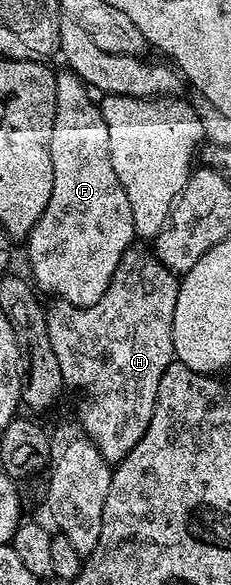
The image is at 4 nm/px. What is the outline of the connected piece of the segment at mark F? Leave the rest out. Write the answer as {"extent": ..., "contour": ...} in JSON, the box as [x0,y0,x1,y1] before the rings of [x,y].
{"extent":[28,72,135,306],"contour":[[[63,72],[57,79],[56,120],[52,128],[52,196],[48,208],[44,208],[44,216],[40,216],[28,239],[29,273],[39,291],[51,290],[55,299],[70,302],[73,306],[91,306],[104,296],[114,281],[114,273],[122,265],[122,257],[131,249],[130,241],[135,241],[132,207],[128,205],[124,184],[120,184],[112,168],[108,124],[104,124],[101,105],[90,99],[91,91],[76,75]]]}

